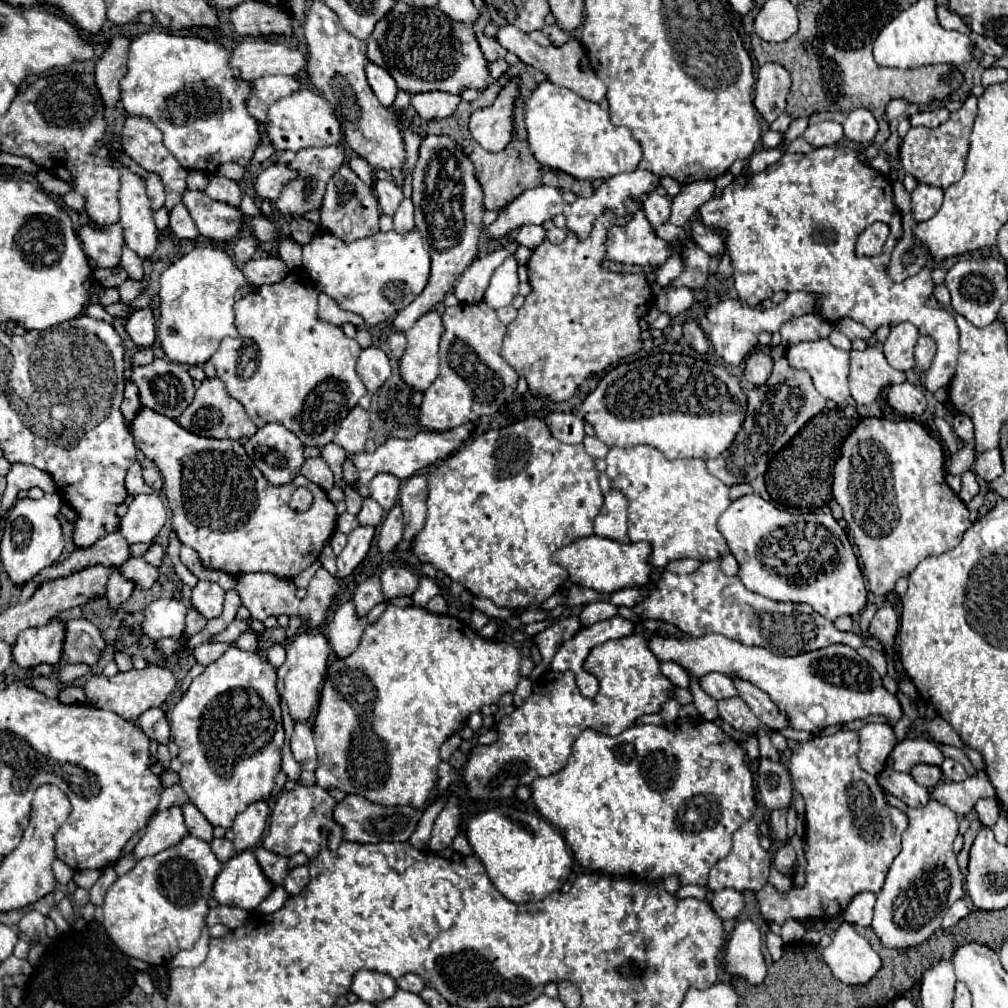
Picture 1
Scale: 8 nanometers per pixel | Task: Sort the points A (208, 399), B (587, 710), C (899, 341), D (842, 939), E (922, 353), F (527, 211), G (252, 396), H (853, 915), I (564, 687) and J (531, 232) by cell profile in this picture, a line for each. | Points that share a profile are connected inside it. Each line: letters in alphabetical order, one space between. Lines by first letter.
A
B I
C
D
E
F
G
H
J

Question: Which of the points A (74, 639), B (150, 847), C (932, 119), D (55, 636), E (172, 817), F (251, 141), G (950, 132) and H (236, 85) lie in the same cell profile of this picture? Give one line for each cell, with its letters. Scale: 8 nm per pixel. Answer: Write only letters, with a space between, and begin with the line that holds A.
A
B E
C
D
F H
G

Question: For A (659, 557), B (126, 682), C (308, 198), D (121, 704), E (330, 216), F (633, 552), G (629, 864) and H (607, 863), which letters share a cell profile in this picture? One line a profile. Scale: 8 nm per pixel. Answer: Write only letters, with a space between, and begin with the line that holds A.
A
B D
C
E
F
G H

